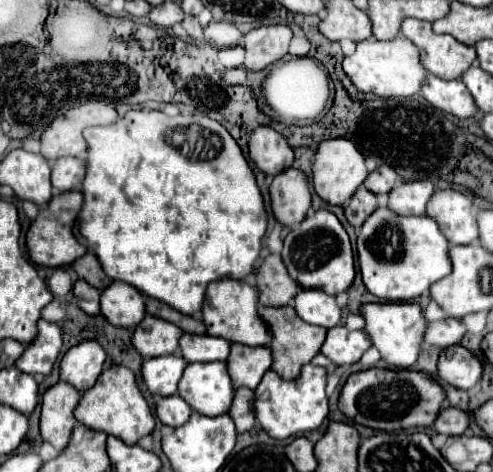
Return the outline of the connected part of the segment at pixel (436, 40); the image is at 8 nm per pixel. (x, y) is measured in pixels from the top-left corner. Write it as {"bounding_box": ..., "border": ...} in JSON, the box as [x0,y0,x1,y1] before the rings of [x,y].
{"bounding_box":[401,18,475,80],"border":[[[405,18],[401,34],[419,48],[421,64],[443,80],[455,80],[475,60],[475,48],[457,42],[449,34],[435,34],[431,22]]]}

